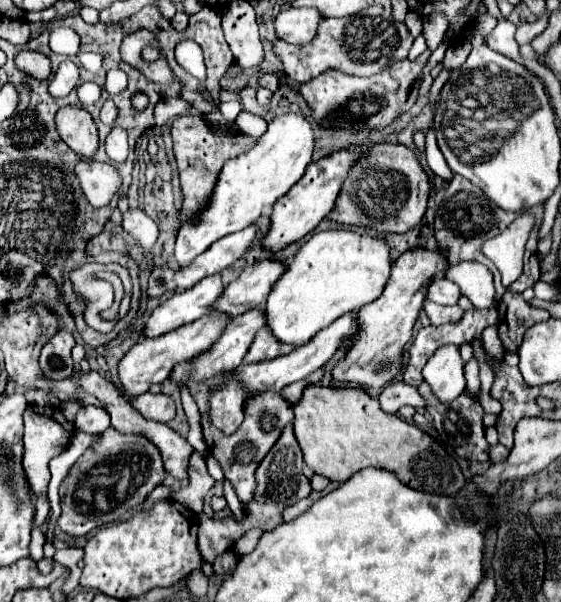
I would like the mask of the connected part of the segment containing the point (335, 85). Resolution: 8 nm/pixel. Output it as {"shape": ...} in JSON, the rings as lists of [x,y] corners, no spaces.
{"shape":[[[431,51],[419,55],[417,61],[397,61],[391,69],[371,77],[351,77],[339,71],[327,71],[319,77],[303,83],[299,93],[313,111],[313,119],[323,129],[347,129],[347,131],[373,131],[391,125],[401,113],[409,111],[417,101],[417,91],[423,79],[423,65]]]}

